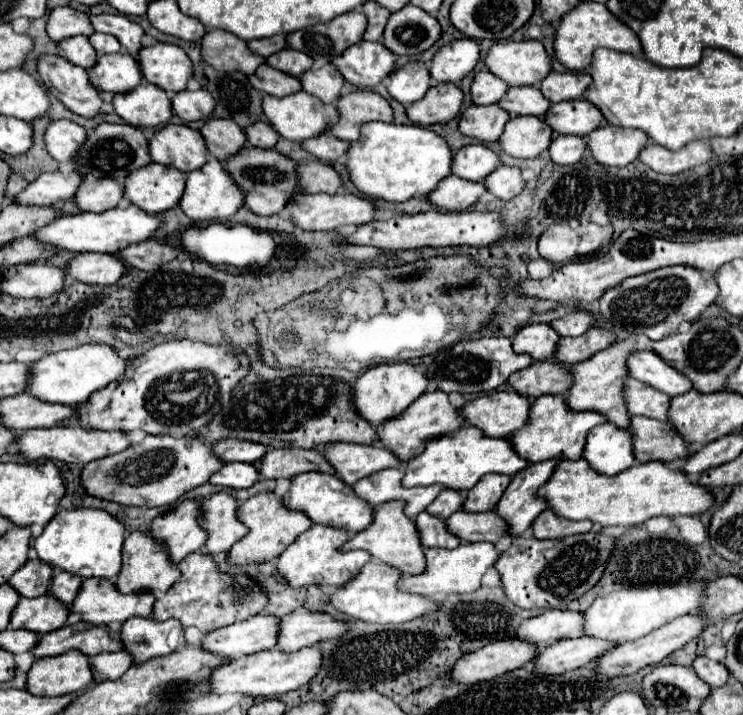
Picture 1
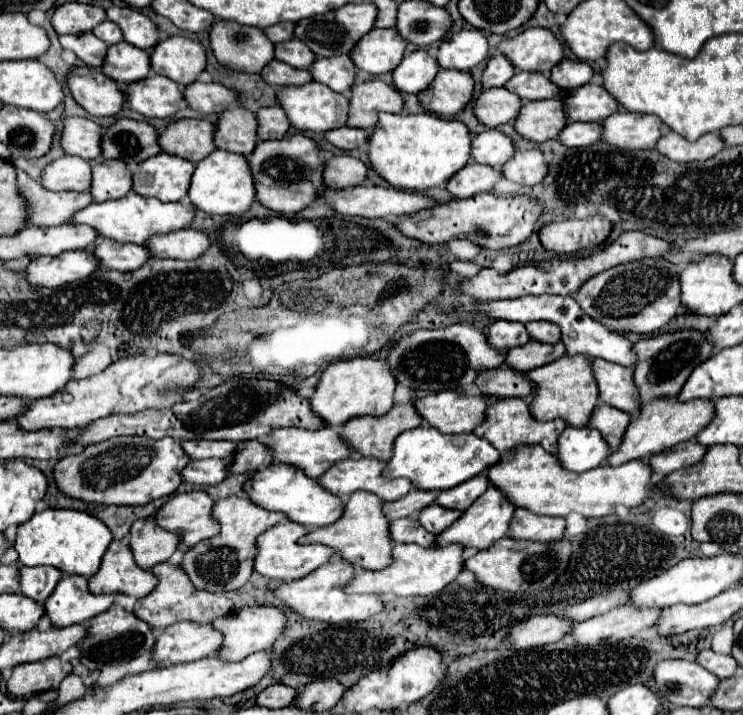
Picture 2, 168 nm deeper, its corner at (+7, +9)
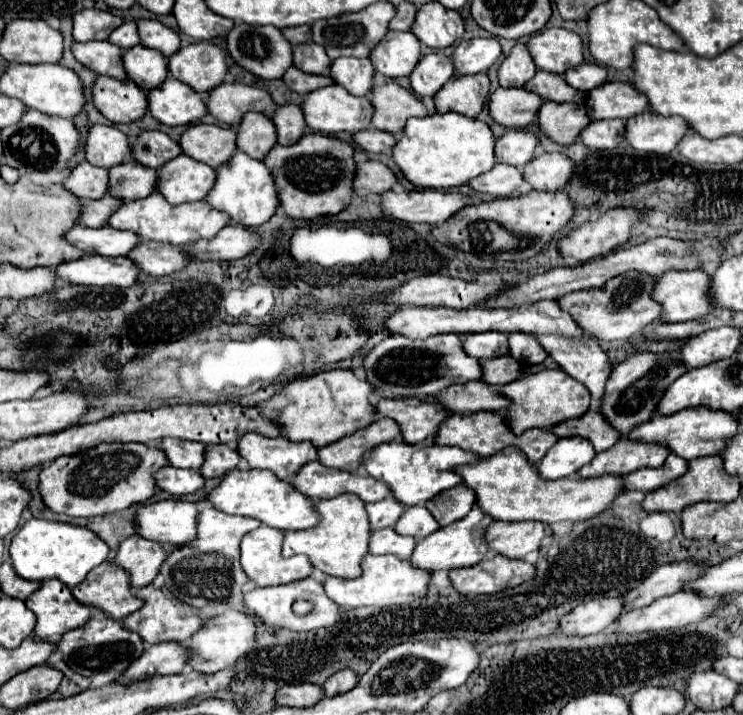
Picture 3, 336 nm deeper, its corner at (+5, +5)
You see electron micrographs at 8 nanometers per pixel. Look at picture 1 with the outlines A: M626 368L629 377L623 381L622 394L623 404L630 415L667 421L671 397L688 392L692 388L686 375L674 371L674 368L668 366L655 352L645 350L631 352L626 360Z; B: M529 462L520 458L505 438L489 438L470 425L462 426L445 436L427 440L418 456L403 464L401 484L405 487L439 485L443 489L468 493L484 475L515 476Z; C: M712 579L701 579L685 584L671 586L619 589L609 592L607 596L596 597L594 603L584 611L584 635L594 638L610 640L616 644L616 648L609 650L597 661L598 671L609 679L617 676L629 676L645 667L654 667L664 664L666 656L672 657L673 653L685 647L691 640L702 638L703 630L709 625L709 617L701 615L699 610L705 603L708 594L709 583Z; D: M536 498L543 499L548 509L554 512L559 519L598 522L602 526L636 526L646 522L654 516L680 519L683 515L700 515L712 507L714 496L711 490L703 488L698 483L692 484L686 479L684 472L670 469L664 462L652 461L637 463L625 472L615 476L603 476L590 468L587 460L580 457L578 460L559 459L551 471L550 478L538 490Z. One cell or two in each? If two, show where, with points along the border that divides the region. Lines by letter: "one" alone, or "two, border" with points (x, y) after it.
A: two, border (629, 377), (632, 376), (635, 379), (639, 379), (643, 383), (663, 391), (670, 397)
B: one
C: two, border (698, 613), (678, 615), (646, 635), (629, 641), (625, 640), (616, 645)
D: one

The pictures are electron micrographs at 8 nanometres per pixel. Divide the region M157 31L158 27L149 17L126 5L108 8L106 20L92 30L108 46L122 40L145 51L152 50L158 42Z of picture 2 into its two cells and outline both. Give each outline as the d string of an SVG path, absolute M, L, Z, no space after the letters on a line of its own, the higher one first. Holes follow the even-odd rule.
M126 5L111 6L106 10L106 20L117 24L121 28L122 41L139 47L139 49L150 51L158 42L158 27L149 17L143 15L136 8Z
M109 20L102 21L99 25L95 26L92 30L93 35L107 43L107 45L113 45L120 43L123 40L123 33L121 28L117 24L112 23Z

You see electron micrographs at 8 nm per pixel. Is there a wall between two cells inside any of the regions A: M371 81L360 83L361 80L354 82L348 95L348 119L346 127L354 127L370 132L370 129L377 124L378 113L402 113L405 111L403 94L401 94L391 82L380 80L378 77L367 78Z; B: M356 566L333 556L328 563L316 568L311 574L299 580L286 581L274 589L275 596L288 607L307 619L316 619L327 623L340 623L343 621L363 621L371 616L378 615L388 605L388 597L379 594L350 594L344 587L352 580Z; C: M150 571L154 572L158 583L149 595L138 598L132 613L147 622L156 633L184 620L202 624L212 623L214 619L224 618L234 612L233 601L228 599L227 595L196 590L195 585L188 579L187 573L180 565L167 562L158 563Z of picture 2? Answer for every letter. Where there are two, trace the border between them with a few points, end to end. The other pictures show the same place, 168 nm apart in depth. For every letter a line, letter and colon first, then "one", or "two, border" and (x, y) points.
A: one
B: one
C: one

